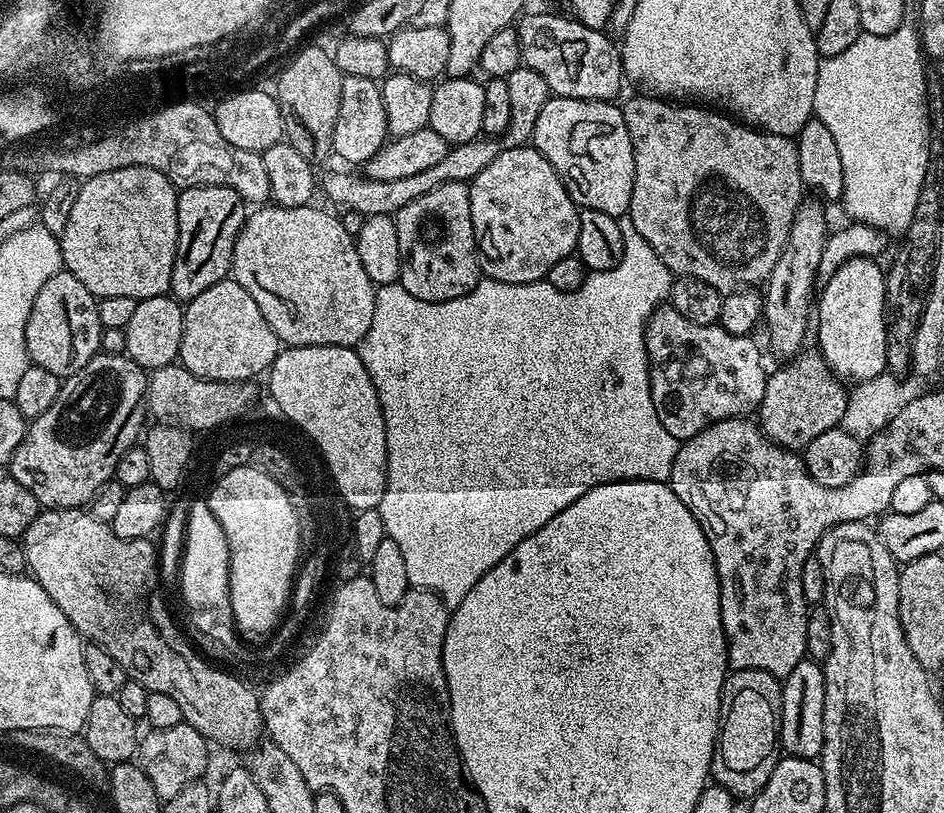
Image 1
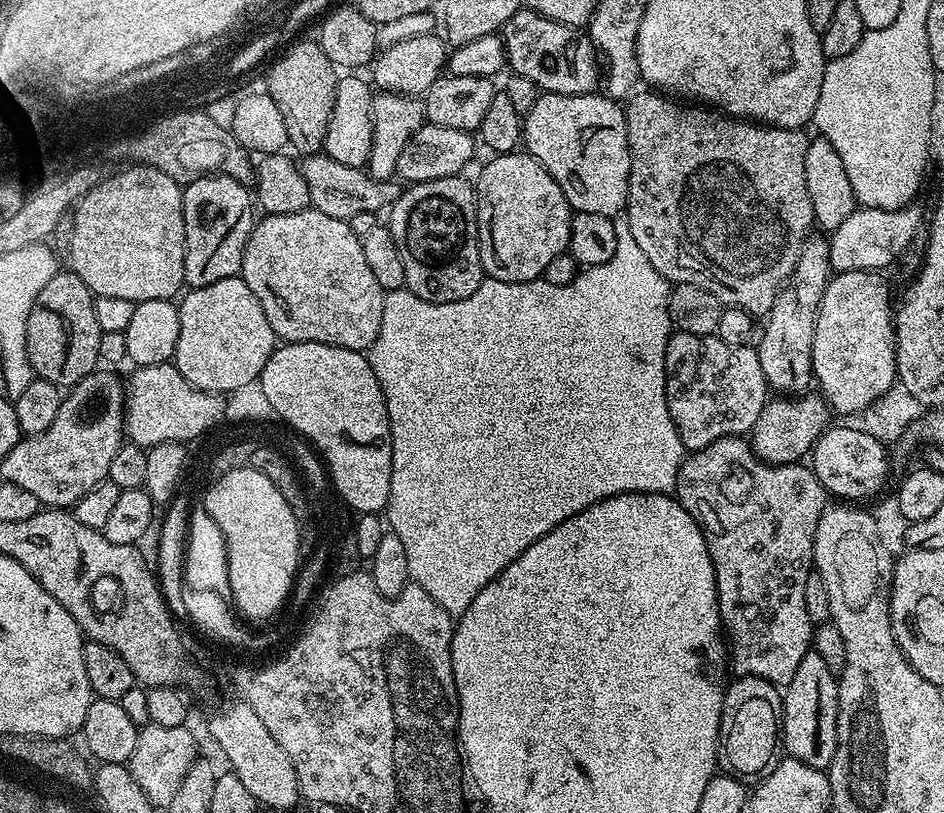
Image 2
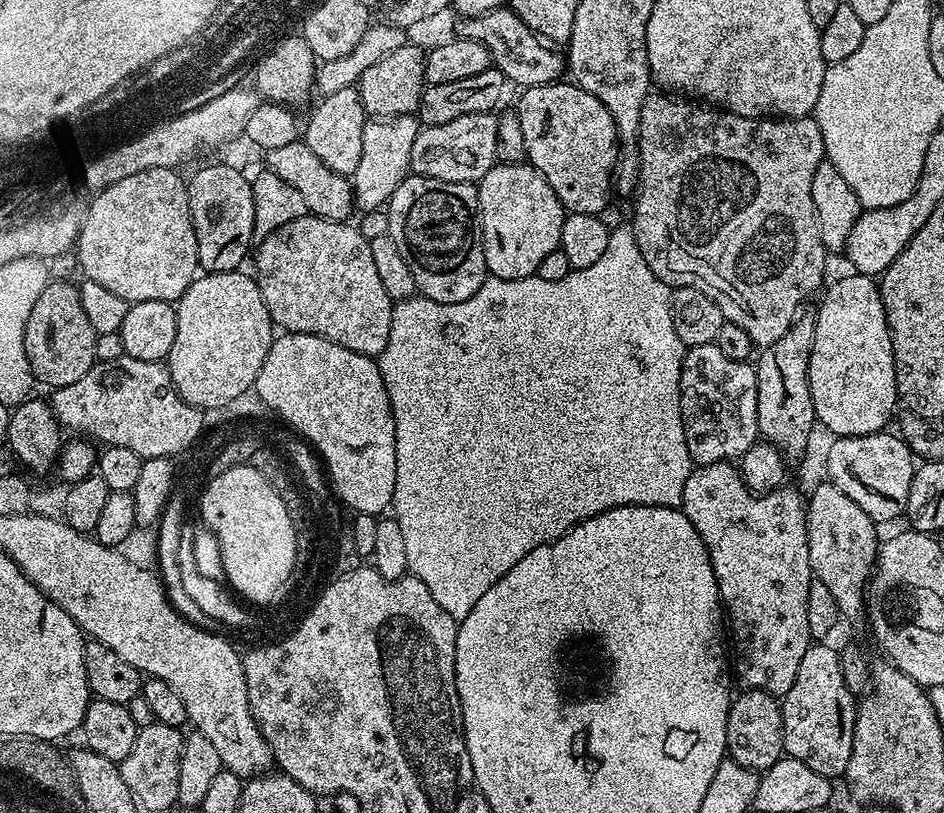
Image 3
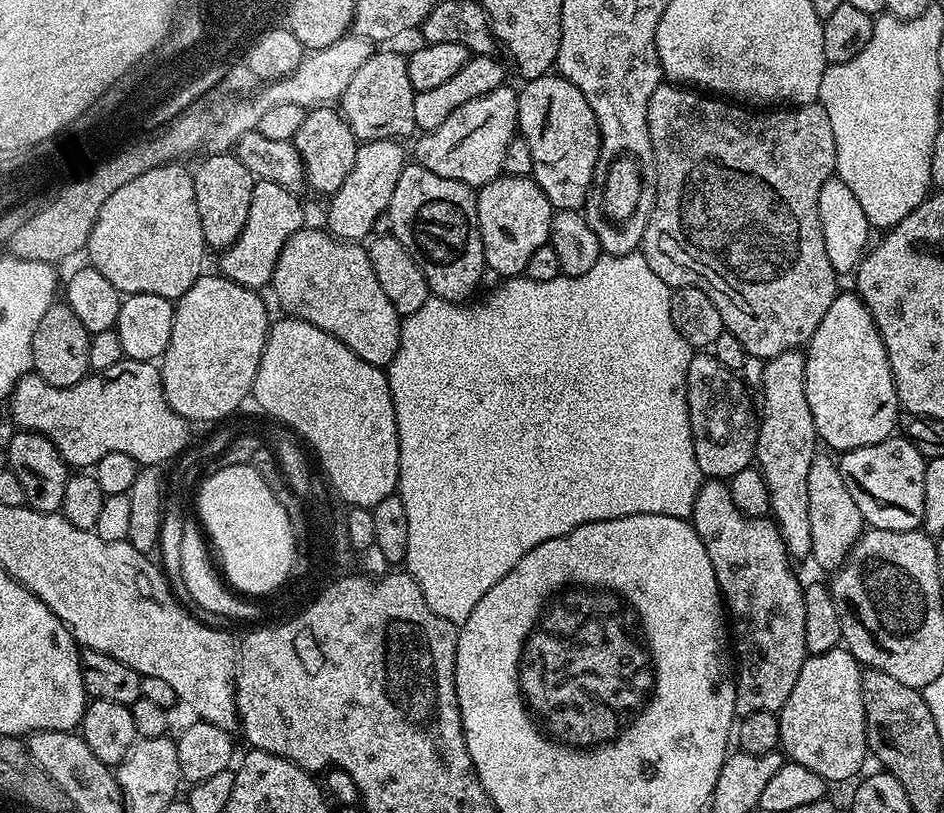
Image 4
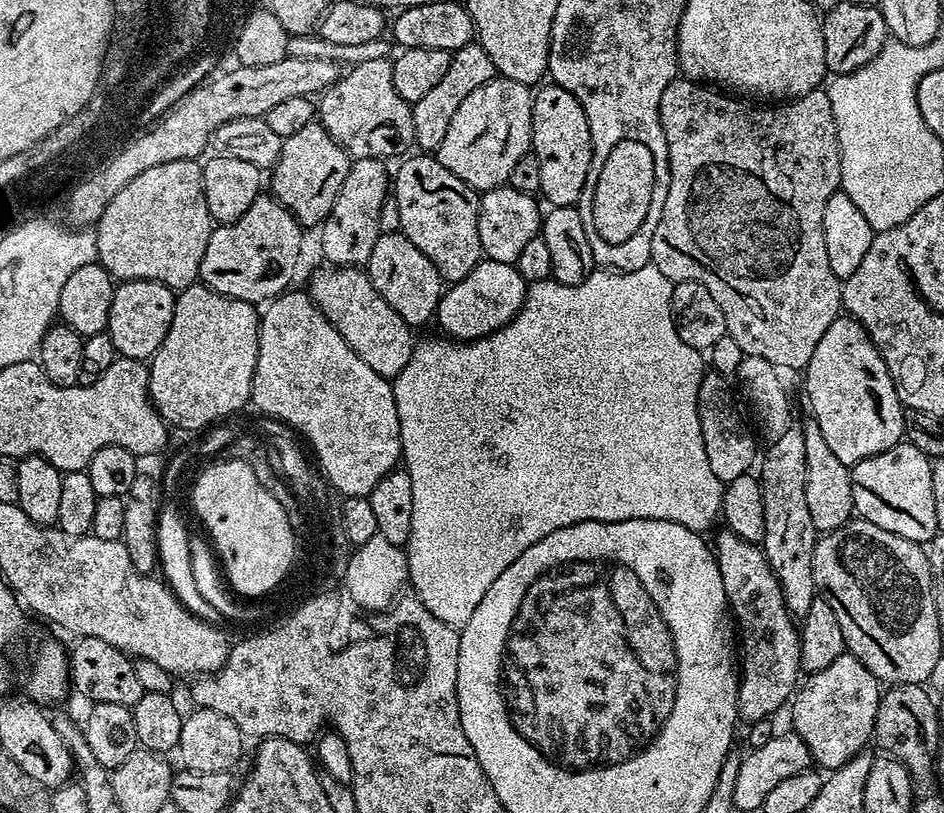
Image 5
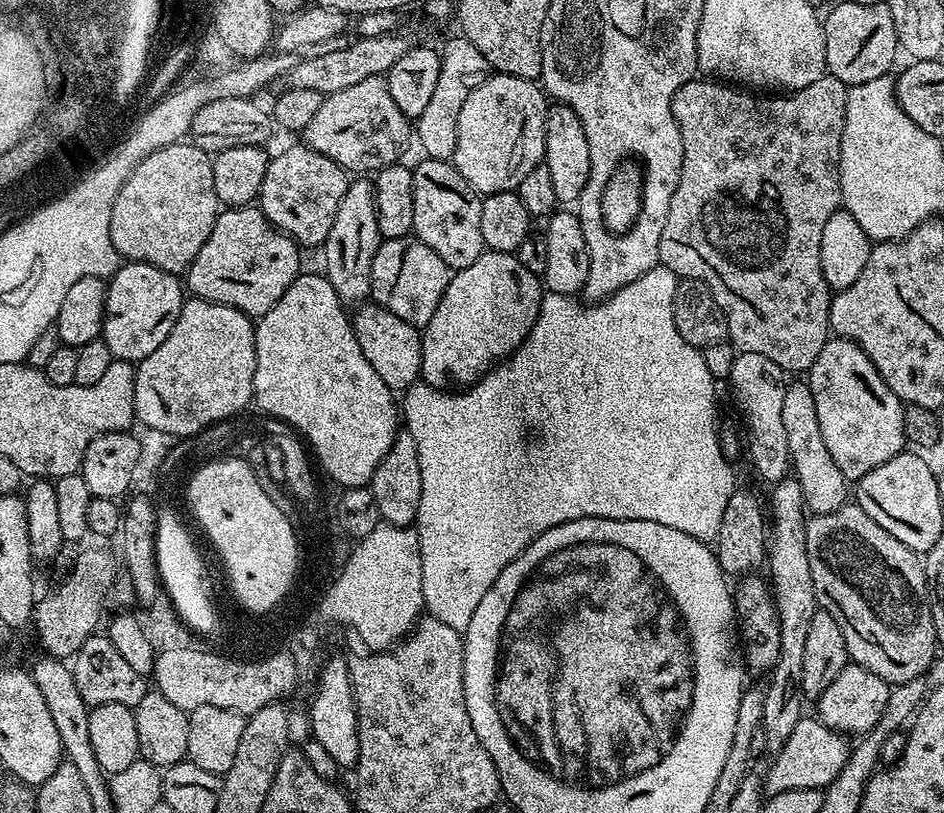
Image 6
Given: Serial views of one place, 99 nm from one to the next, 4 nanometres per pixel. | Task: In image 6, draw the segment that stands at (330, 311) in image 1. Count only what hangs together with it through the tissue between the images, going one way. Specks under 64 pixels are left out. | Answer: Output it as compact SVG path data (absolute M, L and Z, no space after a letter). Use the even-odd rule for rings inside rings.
M375 302L357 307L351 313L350 319L358 346L362 346L362 354L366 354L366 362L374 366L378 378L382 378L382 382L386 382L386 386L391 388L393 393L403 393L421 379L422 336L413 324L402 322L398 314L390 314L390 310Z

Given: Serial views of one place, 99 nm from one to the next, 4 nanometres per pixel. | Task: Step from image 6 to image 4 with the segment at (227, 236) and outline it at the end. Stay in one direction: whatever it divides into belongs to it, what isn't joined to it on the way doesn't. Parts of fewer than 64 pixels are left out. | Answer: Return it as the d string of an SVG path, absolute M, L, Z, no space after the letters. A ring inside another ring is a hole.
M256 180L246 226L236 241L223 249L219 275L253 290L267 289L286 242L299 228L305 227L304 208L300 205L300 199L297 193L286 190L286 186L278 186L278 182Z

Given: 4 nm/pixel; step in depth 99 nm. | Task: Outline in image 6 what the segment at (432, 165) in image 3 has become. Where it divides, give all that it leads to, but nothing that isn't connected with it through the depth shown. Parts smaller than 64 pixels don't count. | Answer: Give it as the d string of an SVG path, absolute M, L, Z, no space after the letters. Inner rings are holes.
M492 74L466 98L458 114L458 142L450 163L481 194L511 192L544 159L544 131L550 104L535 80Z

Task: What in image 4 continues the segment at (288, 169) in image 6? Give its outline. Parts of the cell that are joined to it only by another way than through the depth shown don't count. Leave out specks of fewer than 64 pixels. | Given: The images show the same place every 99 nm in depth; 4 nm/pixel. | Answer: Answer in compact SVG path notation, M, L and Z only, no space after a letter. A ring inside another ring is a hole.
M319 106L307 109L294 143L304 163L304 174L309 189L313 188L314 191L321 192L324 198L330 198L340 189L342 182L346 182L346 178L350 178L350 170L354 170L354 162L356 161L358 141L355 134L350 130L348 123L344 121L342 113L335 107Z

